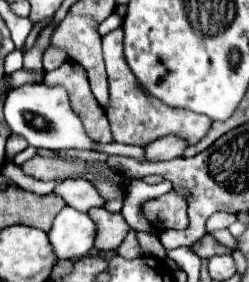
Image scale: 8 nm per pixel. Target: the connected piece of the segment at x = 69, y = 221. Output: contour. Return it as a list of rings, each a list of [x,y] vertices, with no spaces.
[[[65,206],[53,220],[47,238],[59,262],[59,260],[75,260],[87,256],[89,250],[93,248],[95,234],[97,228],[95,222],[89,218],[89,214]]]

